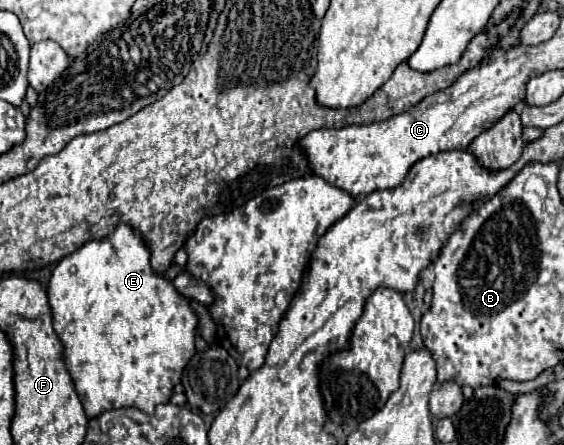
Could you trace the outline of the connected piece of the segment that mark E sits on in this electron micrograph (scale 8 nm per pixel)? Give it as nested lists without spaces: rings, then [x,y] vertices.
[[[120,224],[112,234],[108,234],[104,240],[92,240],[88,244],[84,244],[82,248],[78,248],[76,252],[68,254],[66,258],[62,258],[56,268],[52,270],[52,276],[50,276],[50,282],[48,282],[48,288],[46,288],[46,294],[48,294],[48,302],[50,302],[50,308],[52,308],[52,326],[64,346],[64,366],[66,370],[70,372],[72,376],[72,382],[74,382],[74,388],[82,400],[82,406],[88,414],[88,418],[96,418],[100,416],[102,412],[106,410],[114,410],[114,408],[124,408],[124,406],[132,406],[132,408],[138,408],[146,414],[152,414],[154,412],[154,406],[158,404],[166,404],[170,402],[170,394],[174,390],[174,386],[180,382],[180,376],[182,376],[182,370],[186,366],[186,362],[196,354],[196,348],[194,348],[194,336],[196,336],[196,326],[198,326],[198,320],[194,316],[194,312],[190,310],[190,304],[188,304],[188,298],[180,296],[178,290],[174,290],[172,282],[168,278],[162,278],[158,276],[152,268],[150,268],[150,250],[148,246],[142,242],[142,236],[132,230],[130,226],[126,224]]]

